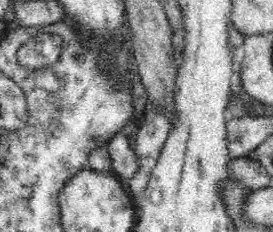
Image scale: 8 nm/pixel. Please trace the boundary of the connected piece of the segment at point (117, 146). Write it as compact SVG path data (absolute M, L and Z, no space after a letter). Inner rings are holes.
M118 132L105 143L105 147L112 158L112 170L122 178L131 179L138 175L141 165L135 150L131 149L129 139Z

